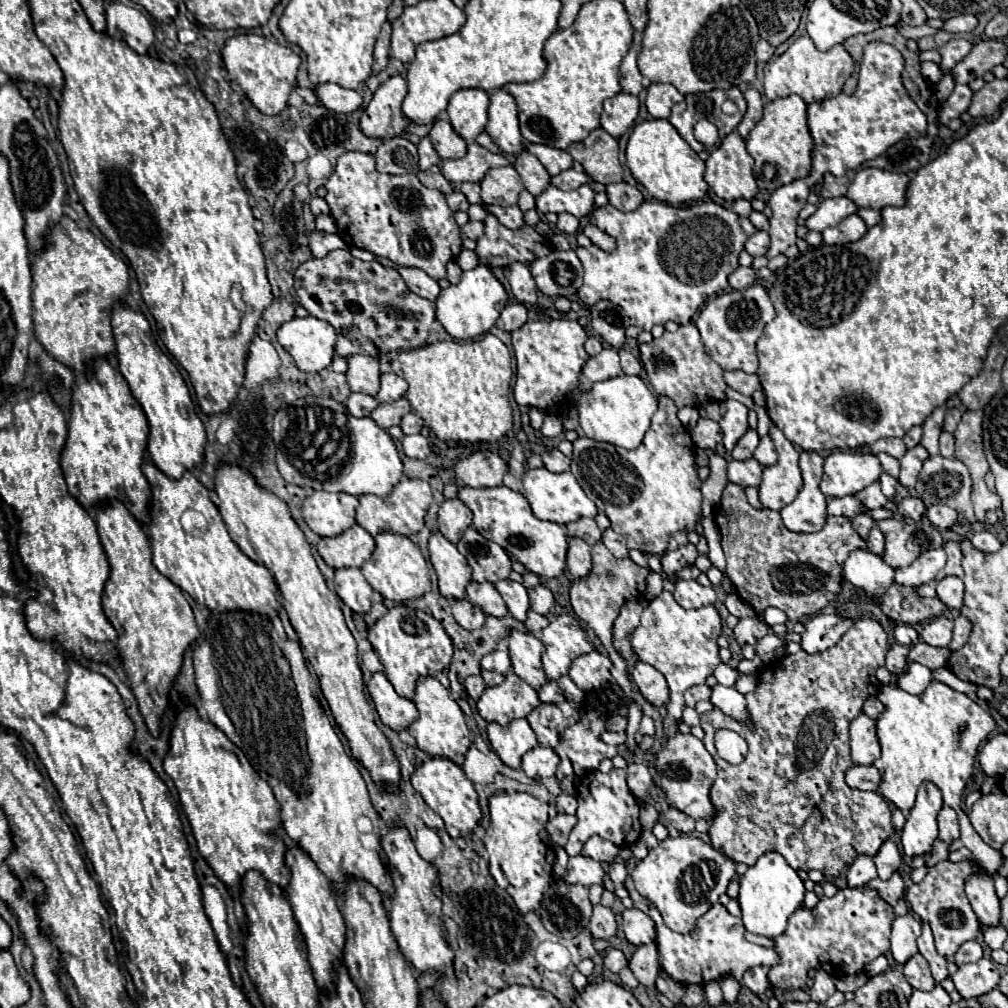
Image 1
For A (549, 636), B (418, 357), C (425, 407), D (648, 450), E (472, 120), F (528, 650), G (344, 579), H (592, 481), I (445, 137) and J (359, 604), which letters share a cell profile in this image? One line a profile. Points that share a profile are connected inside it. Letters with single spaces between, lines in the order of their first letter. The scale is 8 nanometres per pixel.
A
B C
D H
E
F
G J
I

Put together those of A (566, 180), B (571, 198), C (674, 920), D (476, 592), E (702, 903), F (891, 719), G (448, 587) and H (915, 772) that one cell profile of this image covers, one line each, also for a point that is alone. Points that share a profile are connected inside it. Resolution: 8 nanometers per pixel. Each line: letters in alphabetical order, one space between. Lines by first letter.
A
B
C E
D
F H
G

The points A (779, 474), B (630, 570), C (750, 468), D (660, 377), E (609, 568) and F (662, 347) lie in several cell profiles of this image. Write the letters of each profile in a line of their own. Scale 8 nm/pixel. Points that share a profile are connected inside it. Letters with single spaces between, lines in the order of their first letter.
A
B E
C
D F

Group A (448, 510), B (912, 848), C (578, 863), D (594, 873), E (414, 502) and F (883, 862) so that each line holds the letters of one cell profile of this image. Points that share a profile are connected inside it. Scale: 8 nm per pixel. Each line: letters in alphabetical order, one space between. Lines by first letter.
A
B
C D
E
F

